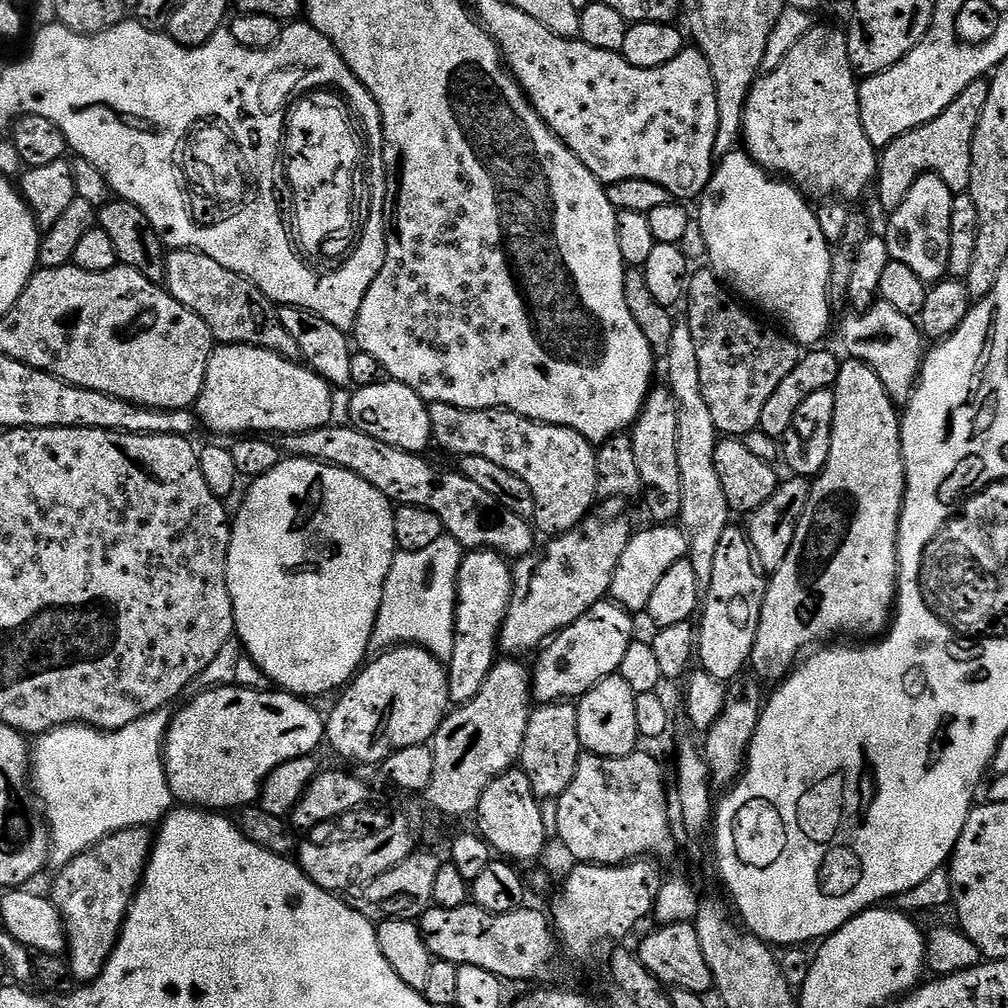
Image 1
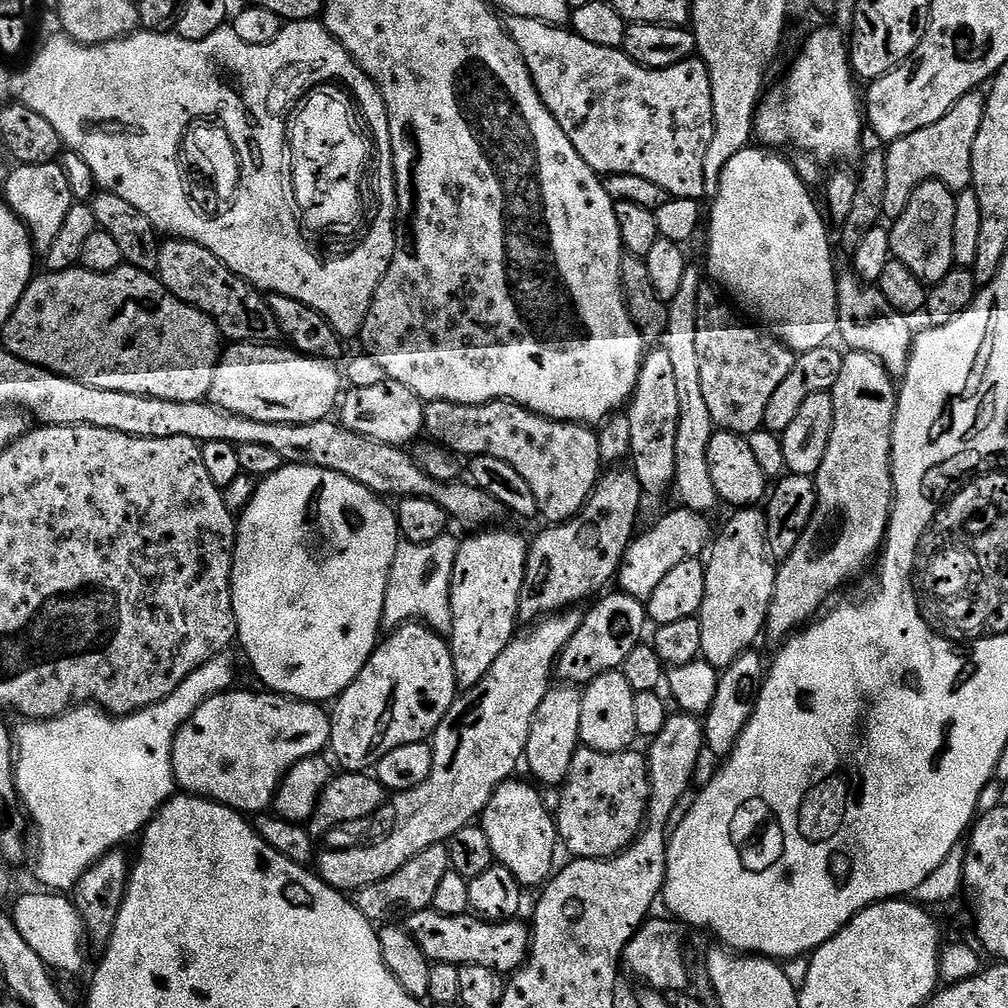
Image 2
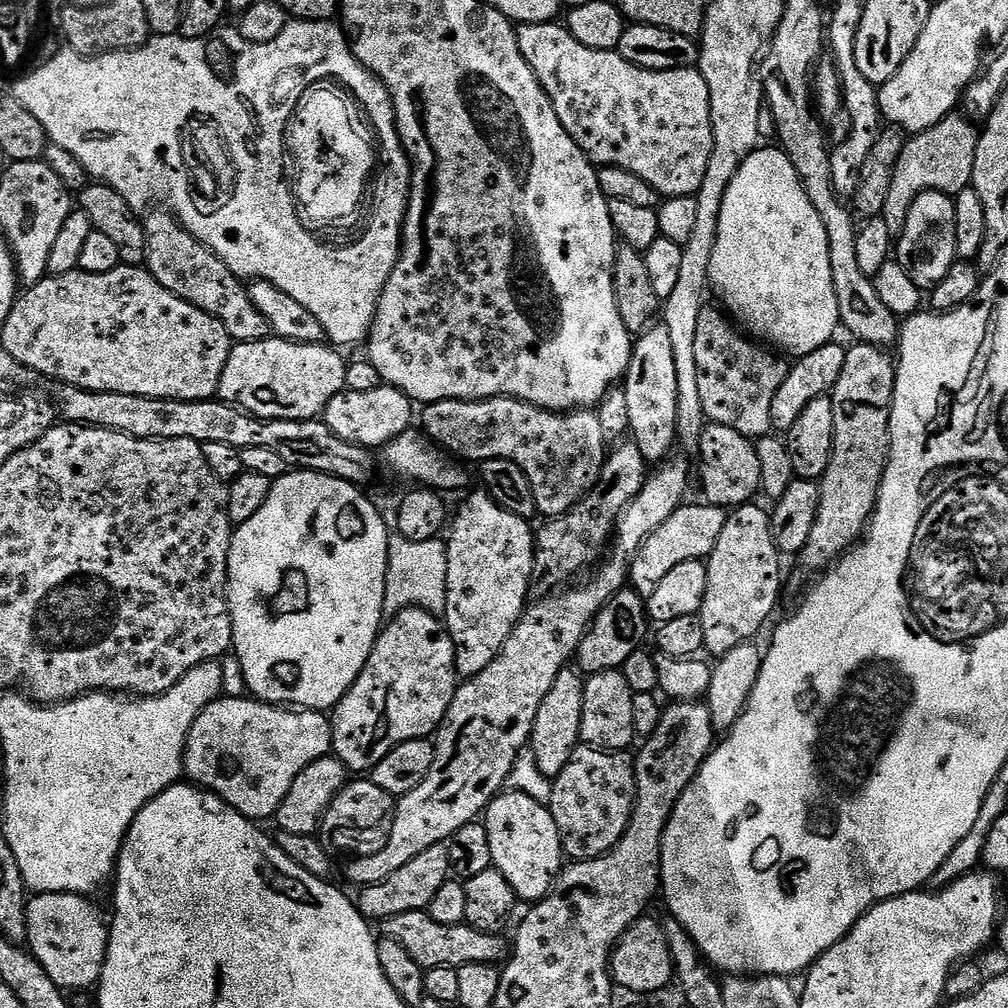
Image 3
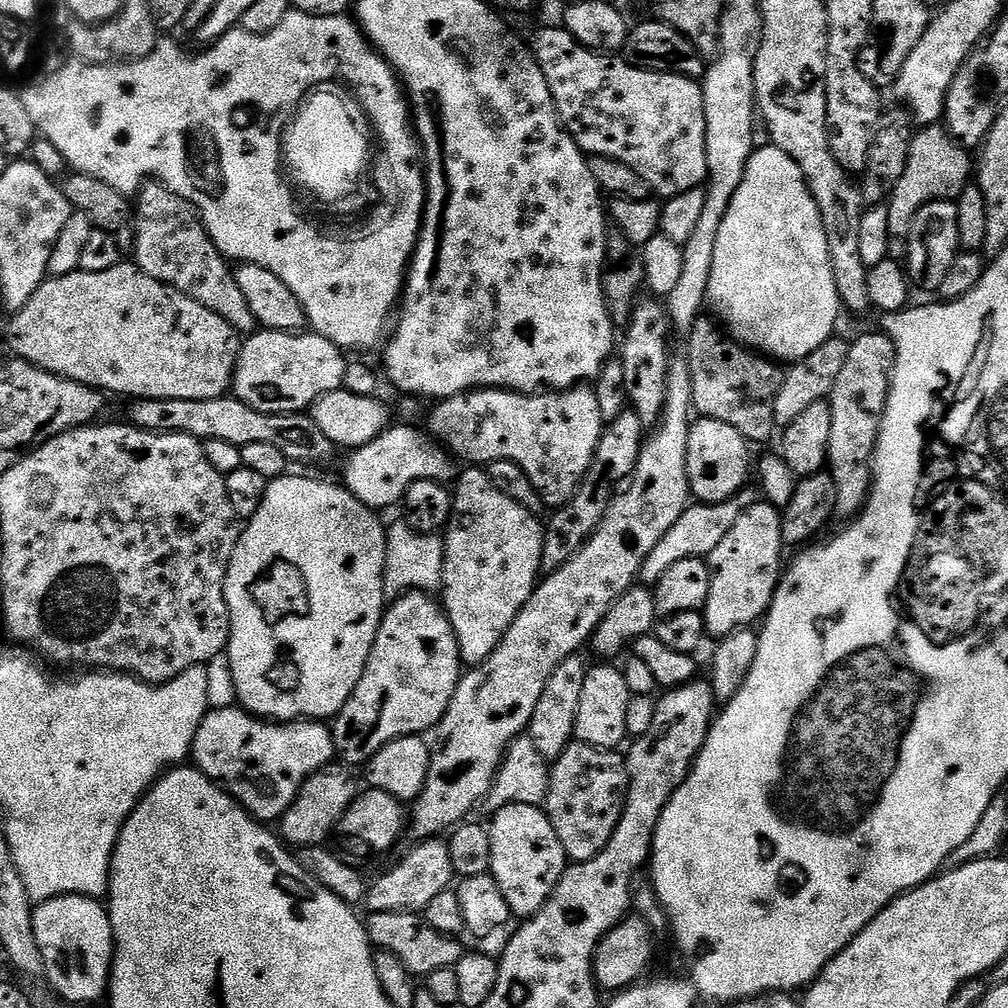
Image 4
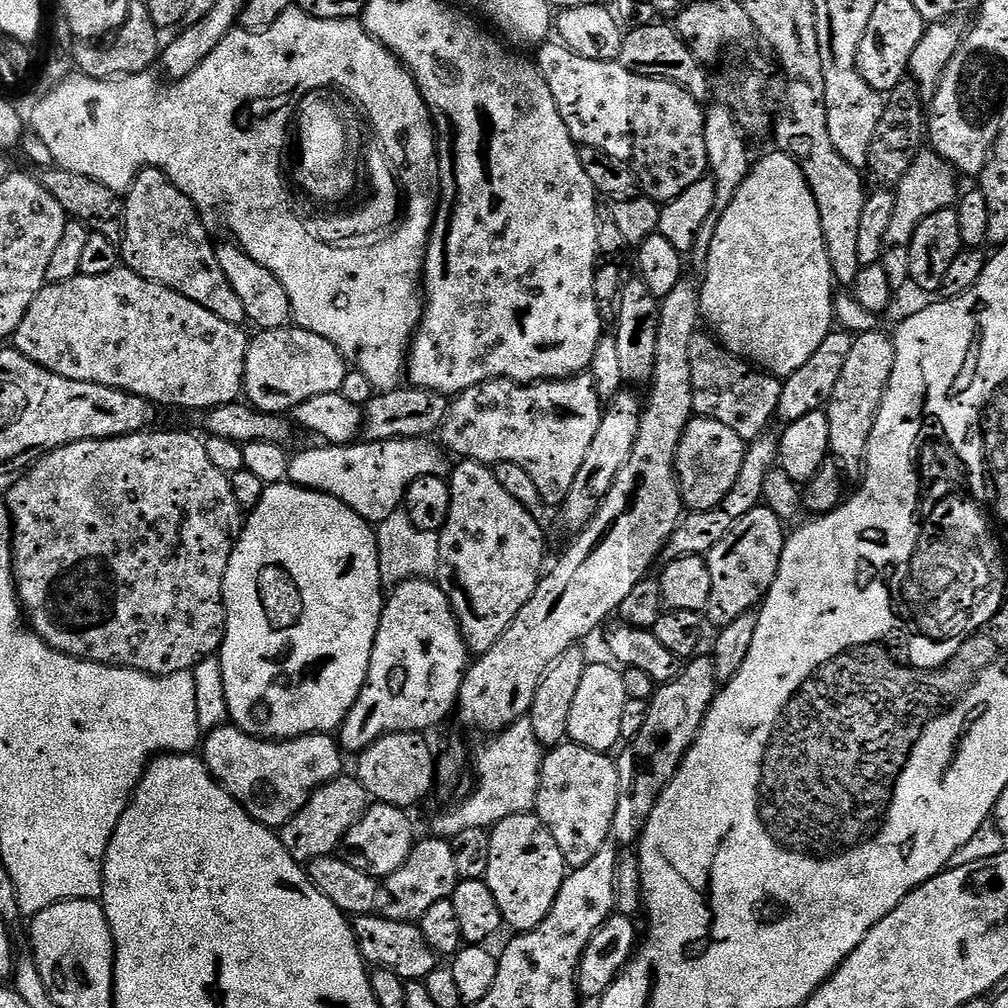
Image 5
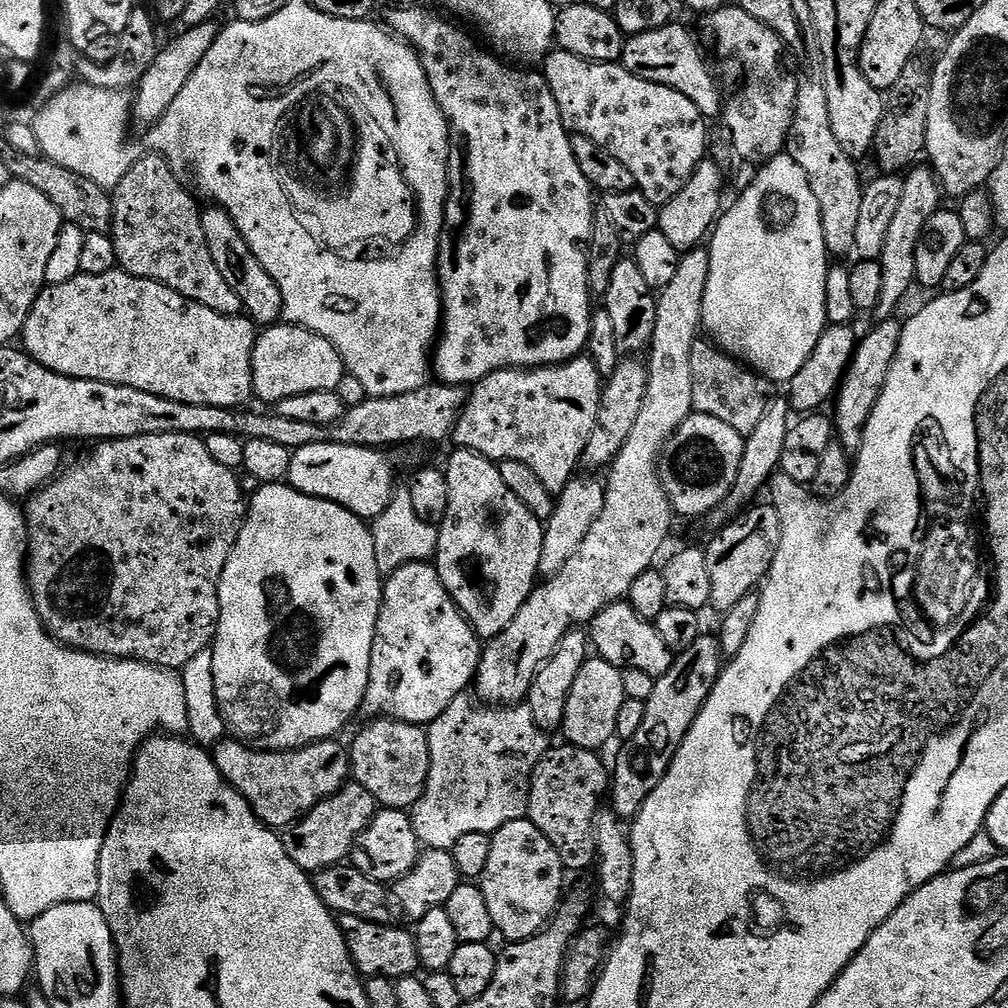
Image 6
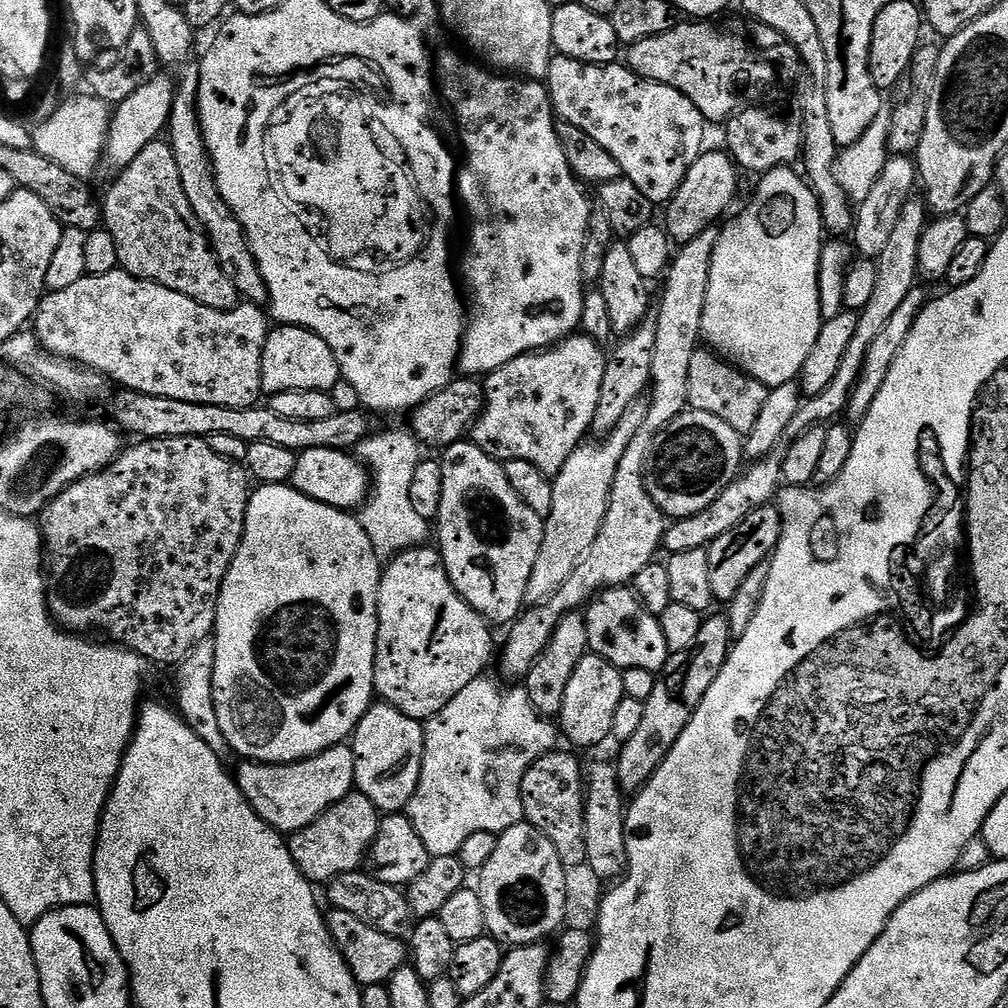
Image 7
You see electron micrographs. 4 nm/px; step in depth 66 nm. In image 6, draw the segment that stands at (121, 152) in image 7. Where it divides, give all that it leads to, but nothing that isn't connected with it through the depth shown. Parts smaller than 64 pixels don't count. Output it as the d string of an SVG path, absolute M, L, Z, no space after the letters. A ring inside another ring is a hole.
M212 22L199 24L193 28L184 28L177 40L170 41L165 48L163 45L157 51L150 70L146 70L146 74L142 74L139 84L134 89L130 116L135 123L137 120L138 123L145 124L145 126L157 124L166 114L166 110L170 110L170 106L174 106L174 98L178 98L178 94L182 94L182 86L186 86L186 82L190 82L194 70L198 70L202 58L206 58L206 50L210 50L210 46L214 46L217 31L217 25Z

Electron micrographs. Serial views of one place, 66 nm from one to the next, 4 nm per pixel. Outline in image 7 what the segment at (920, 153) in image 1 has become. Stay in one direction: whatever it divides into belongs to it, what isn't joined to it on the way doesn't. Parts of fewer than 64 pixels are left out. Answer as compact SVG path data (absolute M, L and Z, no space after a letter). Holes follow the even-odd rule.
M913 198L906 202L906 206L902 208L902 214L898 216L894 231L888 239L886 250L882 250L882 254L875 257L878 266L878 283L874 289L874 295L859 312L858 331L855 332L854 339L850 342L849 349L846 350L846 358L842 358L842 366L838 370L838 374L834 376L834 382L830 382L830 386L822 394L803 401L799 419L805 420L805 425L816 426L821 422L835 421L845 415L848 400L858 382L862 366L866 362L870 344L874 342L874 338L878 338L882 326L886 326L886 322L890 322L894 310L898 310L898 306L902 306L906 294L910 294L910 290L917 287L920 276L918 242L922 242L924 227L930 222L929 209L926 207L925 201L919 199Z

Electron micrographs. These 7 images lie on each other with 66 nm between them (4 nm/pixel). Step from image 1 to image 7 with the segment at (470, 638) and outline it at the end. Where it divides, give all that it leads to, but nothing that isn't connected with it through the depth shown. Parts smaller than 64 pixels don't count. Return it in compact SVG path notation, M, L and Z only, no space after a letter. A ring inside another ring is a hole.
M471 442L443 449L442 506L434 521L434 540L454 590L489 625L511 625L525 611L526 586L543 533L544 520L514 494L501 461Z

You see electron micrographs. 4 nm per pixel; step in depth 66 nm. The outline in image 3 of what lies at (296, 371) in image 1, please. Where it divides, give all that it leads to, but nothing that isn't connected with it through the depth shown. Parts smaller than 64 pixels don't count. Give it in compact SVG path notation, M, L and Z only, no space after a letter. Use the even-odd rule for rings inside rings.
M269 338L245 344L233 343L230 358L226 358L226 370L222 370L219 399L226 404L234 404L251 416L262 420L314 420L323 413L324 407L339 392L345 391L348 364L327 343L296 344L292 340Z

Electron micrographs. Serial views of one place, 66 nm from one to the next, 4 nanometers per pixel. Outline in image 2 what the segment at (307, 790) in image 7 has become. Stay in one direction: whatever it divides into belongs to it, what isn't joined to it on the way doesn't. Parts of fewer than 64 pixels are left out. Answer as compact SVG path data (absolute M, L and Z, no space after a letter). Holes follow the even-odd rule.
M229 690L209 696L190 714L172 743L172 769L177 789L189 796L202 796L215 804L224 804L241 814L264 814L271 809L272 800L284 773L302 758L319 756L329 747L332 738L332 718L319 703L293 700L267 690L236 692Z

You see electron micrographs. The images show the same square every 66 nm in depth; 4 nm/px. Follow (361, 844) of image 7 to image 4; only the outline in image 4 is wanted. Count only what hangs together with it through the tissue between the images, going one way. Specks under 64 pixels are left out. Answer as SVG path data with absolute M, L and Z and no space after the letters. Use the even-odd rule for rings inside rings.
M333 762L306 778L294 802L278 821L278 832L285 845L296 850L314 848L323 845L327 841L324 839L339 829L342 814L346 814L348 807L356 801L356 797L362 791L362 785L356 781L356 776L352 772L355 771L349 765Z

